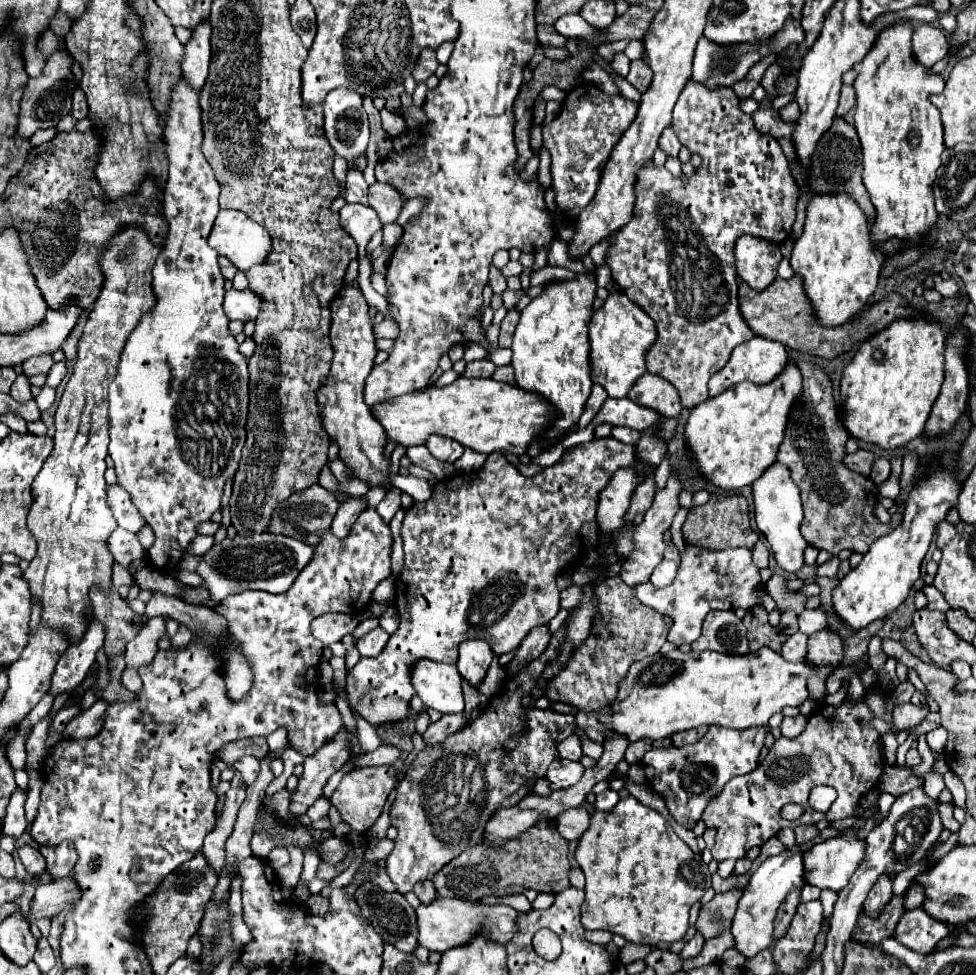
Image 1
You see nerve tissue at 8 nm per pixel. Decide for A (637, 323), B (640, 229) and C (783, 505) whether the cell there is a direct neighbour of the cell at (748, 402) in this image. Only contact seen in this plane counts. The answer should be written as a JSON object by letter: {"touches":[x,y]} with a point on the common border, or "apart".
{"A":"apart","B":{"touches":[701,402]},"C":{"touches":[762,472]}}

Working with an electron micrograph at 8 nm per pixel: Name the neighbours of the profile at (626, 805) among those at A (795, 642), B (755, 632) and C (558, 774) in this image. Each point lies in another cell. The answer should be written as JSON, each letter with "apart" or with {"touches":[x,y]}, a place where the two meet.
{"A":"apart","B":"apart","C":"apart"}

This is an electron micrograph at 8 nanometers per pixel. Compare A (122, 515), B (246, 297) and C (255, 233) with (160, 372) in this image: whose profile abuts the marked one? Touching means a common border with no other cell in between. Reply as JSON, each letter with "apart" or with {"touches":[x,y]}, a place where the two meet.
{"A":{"touches":[133,502]},"B":{"touches":[223,307]},"C":{"touches":[209,235]}}

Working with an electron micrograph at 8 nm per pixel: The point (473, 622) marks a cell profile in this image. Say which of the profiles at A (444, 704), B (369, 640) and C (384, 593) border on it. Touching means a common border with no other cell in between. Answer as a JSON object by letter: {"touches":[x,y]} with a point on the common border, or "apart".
{"A":{"touches":[428,659]},"B":{"touches":[380,652]},"C":{"touches":[394,591]}}

